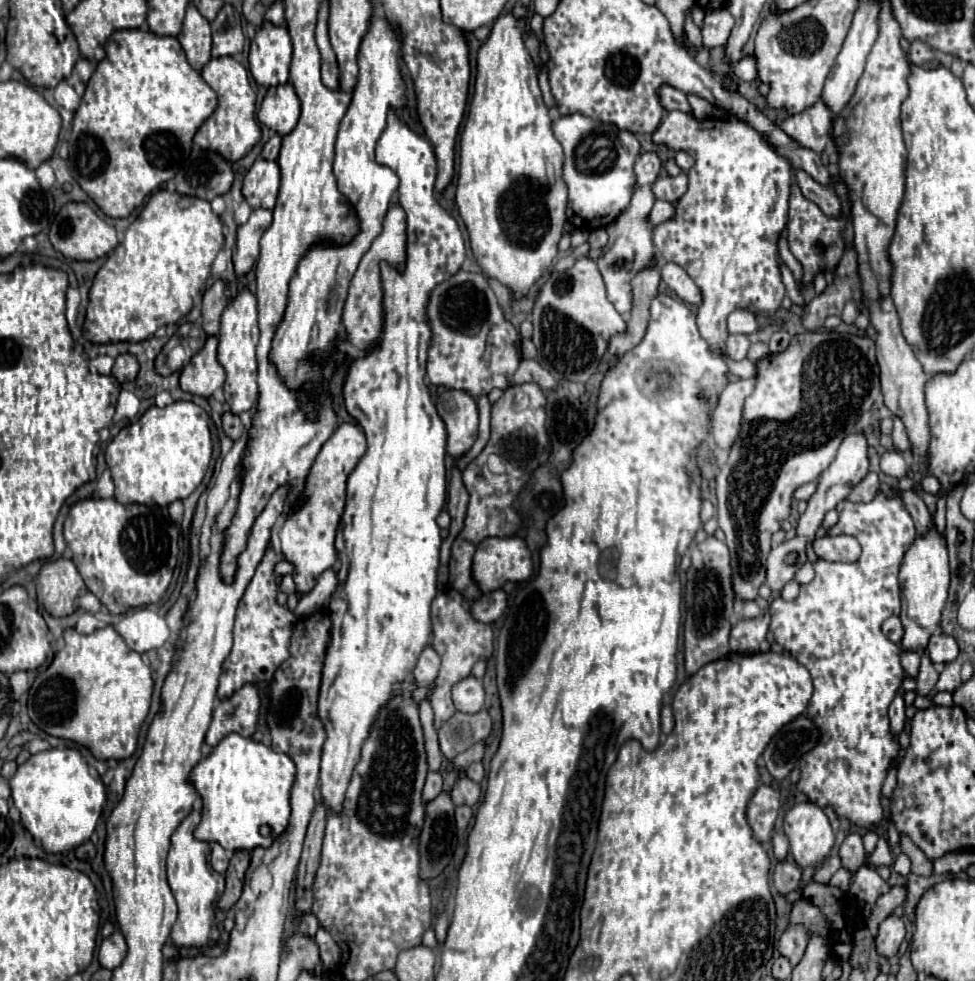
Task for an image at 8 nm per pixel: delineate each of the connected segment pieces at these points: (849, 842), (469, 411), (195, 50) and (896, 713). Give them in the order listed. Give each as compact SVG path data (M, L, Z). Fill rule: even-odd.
M847 835L845 841L839 847L839 857L845 869L849 871L857 871L863 863L865 863L865 851L863 851L863 841L859 835Z
M449 389L437 401L437 411L447 427L447 453L457 459L477 441L479 413L475 399L465 391Z
M195 5L187 7L183 29L177 39L187 55L187 63L201 71L203 65L211 59L211 27L209 21L195 9Z
M899 689L891 707L889 707L889 719L891 719L891 731L893 735L899 735L903 731L905 725L905 699L903 699L905 691Z

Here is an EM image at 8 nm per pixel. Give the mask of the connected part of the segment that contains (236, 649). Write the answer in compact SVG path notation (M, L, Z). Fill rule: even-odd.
M271 547L267 549L261 565L257 567L253 581L249 583L239 607L237 607L237 619L235 619L235 629L233 629L233 649L231 655L225 659L223 673L219 679L219 691L217 697L225 699L245 683L253 681L269 681L275 673L275 669L289 657L289 639L291 639L291 625L295 621L293 613L287 607L277 605L275 595L277 595L277 583L275 583L275 573L273 567L277 563L275 553Z

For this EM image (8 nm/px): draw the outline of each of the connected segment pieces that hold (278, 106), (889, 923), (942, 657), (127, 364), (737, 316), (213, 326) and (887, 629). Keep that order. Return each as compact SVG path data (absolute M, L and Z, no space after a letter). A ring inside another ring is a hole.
M285 83L285 85L279 85L279 87L271 87L267 91L257 117L273 133L285 137L297 125L299 111L301 111L299 99L293 91L293 85Z
M889 915L881 925L879 925L879 935L875 937L875 943L877 943L877 953L883 955L883 957L893 957L897 955L901 943L905 941L905 935L907 935L907 929L905 929L905 923L895 917L895 915Z
M941 631L933 633L927 645L927 655L933 663L949 663L959 655L957 641L951 635L945 635Z
M119 355L115 359L115 365L113 365L113 377L119 381L119 383L127 383L127 381L133 381L139 373L139 363L133 355Z
M737 309L727 317L727 331L729 333L755 333L759 329L759 319L745 309Z
M219 279L203 295L203 329L207 335L219 335L219 323L225 307L225 283Z
M897 615L889 617L885 623L883 623L883 633L893 641L893 643L899 643L901 641L901 635L905 635L905 629L901 627L901 619Z

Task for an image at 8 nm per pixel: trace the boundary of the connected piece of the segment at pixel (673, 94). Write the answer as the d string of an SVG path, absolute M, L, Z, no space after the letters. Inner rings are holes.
M661 85L659 91L657 91L657 97L661 99L661 105L663 105L665 111L673 111L673 109L691 111L687 95L683 91L677 91L677 89L669 87L669 85Z

